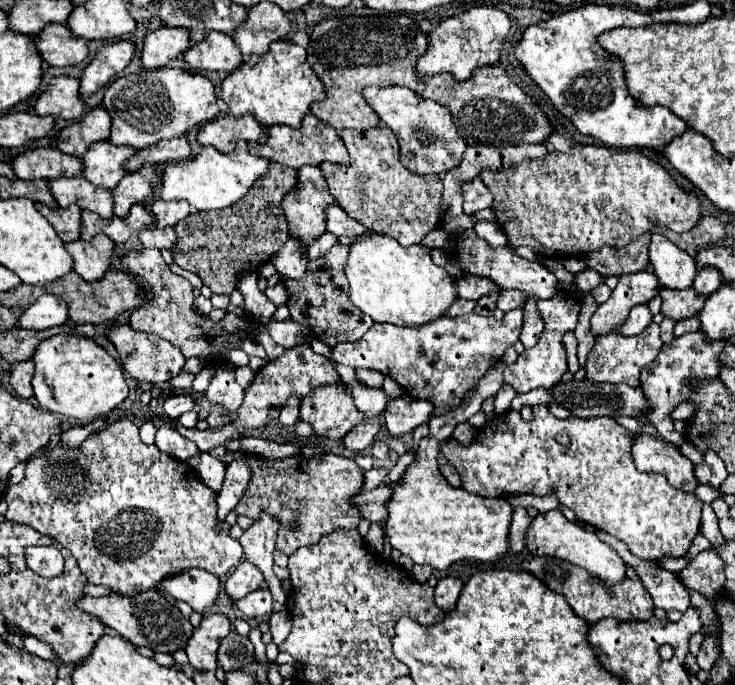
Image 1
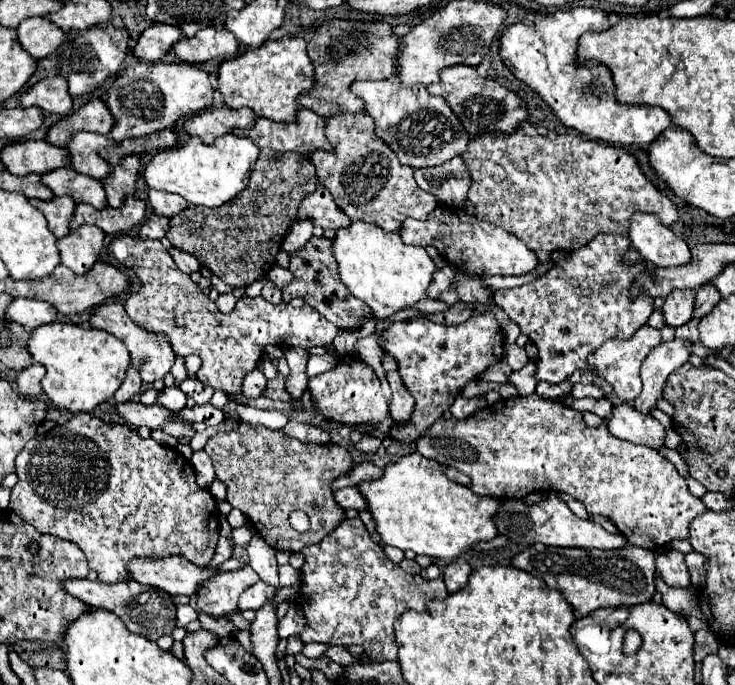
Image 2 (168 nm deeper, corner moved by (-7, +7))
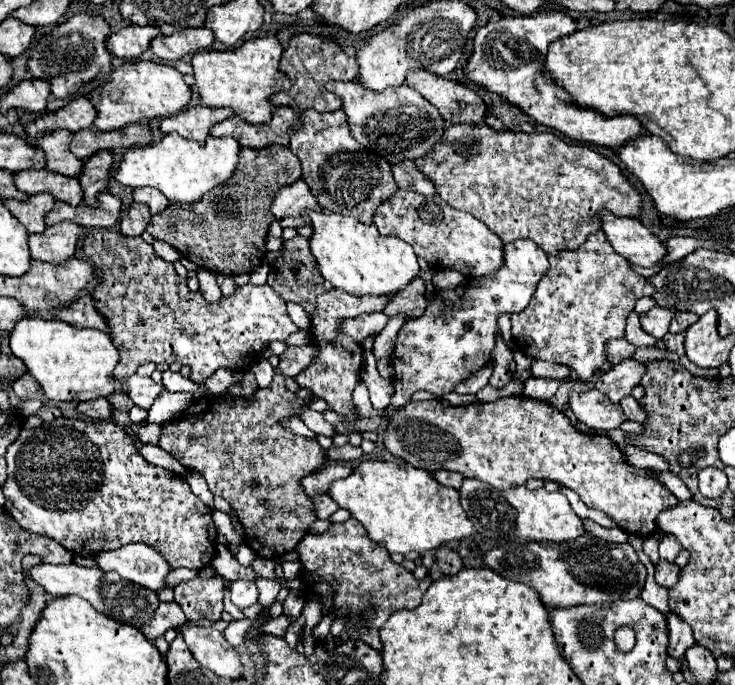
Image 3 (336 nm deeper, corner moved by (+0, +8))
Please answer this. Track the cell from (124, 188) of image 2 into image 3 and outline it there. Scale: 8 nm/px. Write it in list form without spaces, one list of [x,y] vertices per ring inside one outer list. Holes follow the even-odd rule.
[[[100,150],[92,158],[84,162],[84,172],[80,174],[80,184],[84,188],[84,204],[96,206],[98,194],[108,188],[110,182],[110,170],[112,170],[112,152]]]

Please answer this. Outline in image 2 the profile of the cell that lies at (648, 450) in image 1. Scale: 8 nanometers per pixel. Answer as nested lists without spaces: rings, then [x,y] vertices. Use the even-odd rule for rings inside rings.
[[[627,403],[613,405],[613,411],[607,417],[607,429],[623,441],[647,445],[653,449],[663,447],[663,437],[665,437],[663,425],[655,421],[651,415],[635,411]]]

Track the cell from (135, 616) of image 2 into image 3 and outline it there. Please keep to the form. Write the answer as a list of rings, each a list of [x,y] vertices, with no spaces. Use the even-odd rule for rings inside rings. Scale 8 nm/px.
[[[74,562],[72,564],[60,564],[60,566],[38,564],[38,566],[30,568],[30,576],[34,582],[44,586],[52,598],[76,594],[76,596],[88,600],[96,610],[110,616],[112,620],[126,622],[134,628],[142,628],[146,622],[150,622],[158,604],[160,604],[156,592],[152,592],[140,584],[132,584],[132,582],[116,576],[116,572],[102,572],[96,568],[80,568]]]

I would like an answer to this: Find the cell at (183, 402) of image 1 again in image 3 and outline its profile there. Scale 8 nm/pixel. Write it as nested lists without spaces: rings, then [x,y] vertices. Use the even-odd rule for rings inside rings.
[[[130,376],[124,380],[122,390],[132,398],[132,402],[144,410],[150,410],[150,406],[154,404],[154,400],[166,390],[162,384],[156,384],[152,378],[144,378],[144,376]]]

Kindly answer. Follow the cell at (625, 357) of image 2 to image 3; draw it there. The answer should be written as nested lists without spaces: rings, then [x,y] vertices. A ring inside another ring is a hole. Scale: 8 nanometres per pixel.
[[[620,338],[620,340],[610,340],[606,344],[606,352],[608,352],[608,362],[610,366],[616,366],[620,364],[620,360],[628,360],[632,358],[632,354],[638,350],[638,346],[630,344],[626,338]]]

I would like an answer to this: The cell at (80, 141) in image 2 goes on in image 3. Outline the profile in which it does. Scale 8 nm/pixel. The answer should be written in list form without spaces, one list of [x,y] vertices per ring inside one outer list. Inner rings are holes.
[[[56,130],[56,132],[44,134],[34,144],[46,152],[46,168],[48,170],[78,178],[84,168],[84,162],[80,158],[72,156],[72,152],[68,152],[70,142],[72,142],[72,132]]]

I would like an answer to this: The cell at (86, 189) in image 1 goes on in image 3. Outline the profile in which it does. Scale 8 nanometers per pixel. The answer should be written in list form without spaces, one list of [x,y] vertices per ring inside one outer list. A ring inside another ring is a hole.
[[[50,170],[16,172],[14,182],[16,182],[18,190],[22,190],[30,196],[40,194],[40,192],[48,192],[56,200],[68,202],[72,206],[80,206],[84,202],[84,192],[82,192],[82,186],[76,178],[60,176],[60,174],[50,172]]]

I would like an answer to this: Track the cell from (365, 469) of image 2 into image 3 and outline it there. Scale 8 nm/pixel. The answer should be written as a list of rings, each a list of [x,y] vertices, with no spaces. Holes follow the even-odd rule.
[[[332,462],[332,464],[326,464],[322,470],[302,478],[302,484],[304,484],[304,490],[308,492],[308,496],[318,496],[318,494],[324,494],[328,492],[330,484],[338,478],[346,478],[354,472],[354,468],[350,464],[344,464],[344,462]]]

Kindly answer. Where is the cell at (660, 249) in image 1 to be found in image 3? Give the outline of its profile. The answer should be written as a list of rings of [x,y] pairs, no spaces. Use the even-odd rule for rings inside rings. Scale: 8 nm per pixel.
[[[604,212],[602,230],[606,232],[612,248],[636,266],[650,268],[658,264],[666,254],[666,244],[658,236],[650,234],[650,230],[636,218]]]

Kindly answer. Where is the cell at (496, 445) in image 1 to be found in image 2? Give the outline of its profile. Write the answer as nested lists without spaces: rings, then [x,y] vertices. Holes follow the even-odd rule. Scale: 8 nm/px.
[[[539,395],[511,397],[505,403],[479,409],[467,419],[439,417],[423,435],[415,441],[415,451],[427,459],[437,461],[443,467],[455,467],[471,477],[471,489],[477,495],[523,499],[533,491],[541,493],[569,493],[579,499],[591,515],[609,517],[625,539],[633,545],[657,551],[675,539],[689,537],[689,523],[703,513],[699,497],[691,495],[685,479],[677,473],[673,463],[661,457],[655,449],[627,443],[607,431],[603,423],[599,429],[591,429],[583,423],[583,415],[559,401],[543,399]]]

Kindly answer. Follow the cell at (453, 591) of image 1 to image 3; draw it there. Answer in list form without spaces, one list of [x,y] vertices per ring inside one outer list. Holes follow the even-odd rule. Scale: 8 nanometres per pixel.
[[[440,546],[438,552],[436,552],[436,562],[440,566],[440,570],[446,574],[446,576],[454,576],[462,570],[462,560],[458,556],[456,550],[452,550],[450,546]]]

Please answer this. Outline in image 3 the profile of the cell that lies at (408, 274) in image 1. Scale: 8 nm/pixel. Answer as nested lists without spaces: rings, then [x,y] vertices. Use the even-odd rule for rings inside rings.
[[[312,210],[308,216],[314,226],[310,250],[320,264],[322,276],[332,282],[332,286],[356,296],[394,296],[418,276],[420,266],[416,254],[404,240],[394,236],[380,236],[374,224],[360,224],[354,216],[322,214]]]

